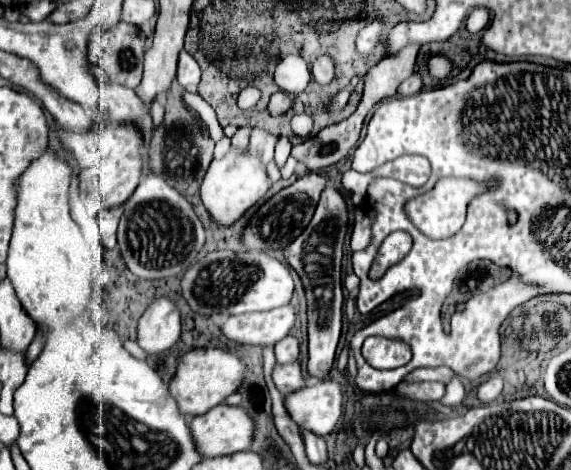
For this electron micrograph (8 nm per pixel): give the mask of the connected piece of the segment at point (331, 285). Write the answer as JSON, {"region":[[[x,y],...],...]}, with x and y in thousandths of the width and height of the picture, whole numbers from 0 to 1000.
{"region":[[[573,398],[562,415],[555,449],[534,491],[506,517],[506,530],[496,534],[503,560],[520,577],[531,598],[538,632],[538,709],[541,709],[541,768],[538,794],[552,806],[576,798],[587,743],[597,713],[597,674],[601,674],[601,623],[597,623],[597,551],[601,517],[608,500],[608,432],[597,406]]]}

